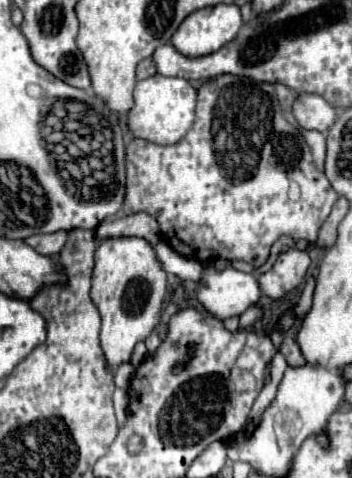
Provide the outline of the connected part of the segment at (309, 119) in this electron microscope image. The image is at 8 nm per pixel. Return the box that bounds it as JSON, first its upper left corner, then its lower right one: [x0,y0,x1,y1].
[293,93,335,133]

